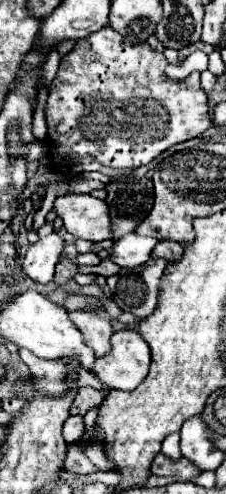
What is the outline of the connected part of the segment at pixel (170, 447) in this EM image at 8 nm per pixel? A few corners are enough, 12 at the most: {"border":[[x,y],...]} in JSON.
{"border":[[171,433],[161,449],[167,457],[179,459],[179,433]]}

